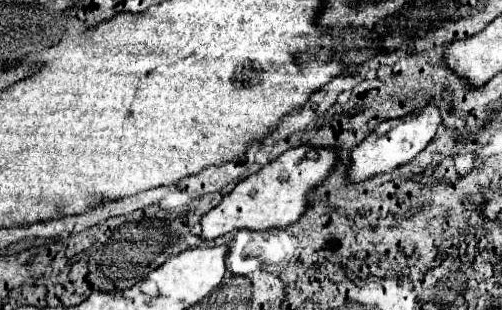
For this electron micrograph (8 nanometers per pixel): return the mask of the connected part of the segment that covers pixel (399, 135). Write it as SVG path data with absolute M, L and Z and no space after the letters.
M428 105L416 115L406 115L400 119L390 119L380 125L376 125L366 139L362 139L356 147L350 149L350 165L346 173L348 183L362 183L370 177L388 173L408 161L412 161L426 145L432 141L436 131L440 129L440 113L436 107Z

